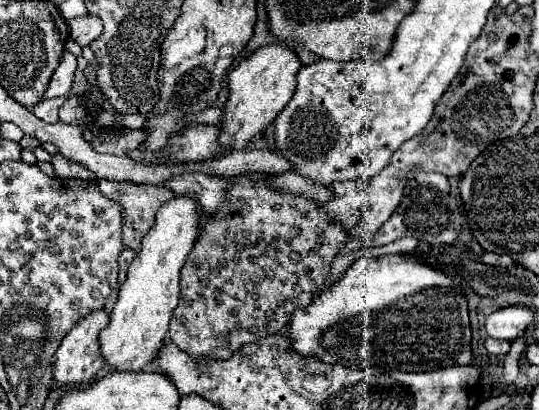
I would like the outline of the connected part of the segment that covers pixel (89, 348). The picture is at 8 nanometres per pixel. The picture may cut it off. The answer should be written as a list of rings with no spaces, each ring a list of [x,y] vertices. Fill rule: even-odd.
[[[95,310],[89,312],[85,318],[81,318],[71,330],[69,334],[61,340],[61,346],[55,352],[55,372],[53,372],[53,380],[55,386],[63,386],[63,384],[81,384],[81,382],[89,382],[103,366],[103,356],[99,352],[99,332],[109,324],[109,316],[105,310]]]

